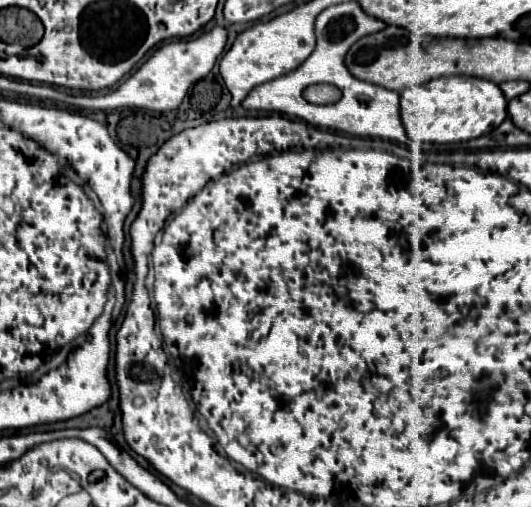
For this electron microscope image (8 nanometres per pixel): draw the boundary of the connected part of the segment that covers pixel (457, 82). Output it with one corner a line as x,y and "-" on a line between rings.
450,75
404,89
400,93
400,107
408,137
428,143
458,143
490,133
490,129
496,129
507,118
508,102
500,84
480,77

